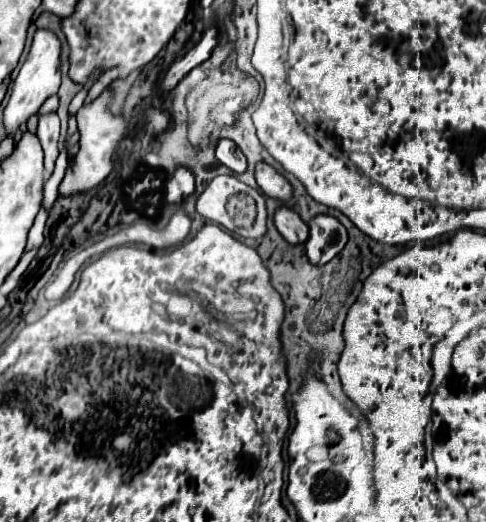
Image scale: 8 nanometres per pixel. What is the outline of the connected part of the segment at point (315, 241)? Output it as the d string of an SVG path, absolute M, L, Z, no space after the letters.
M318 215L310 221L310 237L306 241L306 255L312 265L324 265L346 245L348 233L334 217Z

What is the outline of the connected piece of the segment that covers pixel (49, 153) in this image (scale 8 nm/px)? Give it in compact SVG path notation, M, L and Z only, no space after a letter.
M56 113L42 115L38 121L36 135L44 149L44 165L46 165L46 177L54 173L54 163L58 159L58 137L60 137L60 119Z

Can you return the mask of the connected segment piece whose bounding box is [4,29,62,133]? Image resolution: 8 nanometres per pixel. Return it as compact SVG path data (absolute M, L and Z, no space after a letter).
M38 29L36 31L34 41L32 41L32 49L28 53L28 59L24 61L24 65L22 65L14 85L12 85L10 101L8 101L6 109L4 109L6 133L12 133L12 131L18 129L20 123L26 123L26 119L40 109L44 99L58 91L60 75L62 75L60 73L60 65L62 65L60 51L62 51L62 43L60 43L60 39L58 39L58 35L54 31L48 31L48 29Z

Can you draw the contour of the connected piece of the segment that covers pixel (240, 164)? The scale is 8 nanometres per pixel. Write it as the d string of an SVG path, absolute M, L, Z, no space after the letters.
M222 139L218 141L216 145L216 157L220 163L224 163L228 169L232 169L234 173L246 173L248 169L248 163L246 163L246 157L242 155L242 151L236 147L234 141L230 139Z

